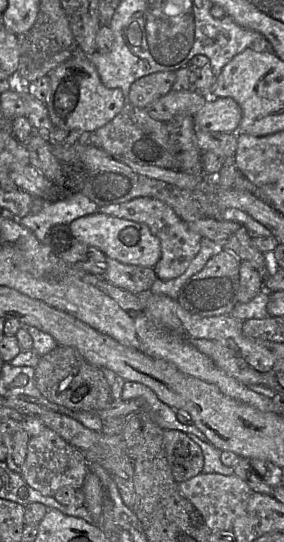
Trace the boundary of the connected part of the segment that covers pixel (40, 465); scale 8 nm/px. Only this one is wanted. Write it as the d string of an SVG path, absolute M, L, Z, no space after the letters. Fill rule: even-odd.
M46 428L41 434L30 438L20 475L31 488L44 496L53 497L62 487L82 489L89 470L90 464L86 461L83 451Z

